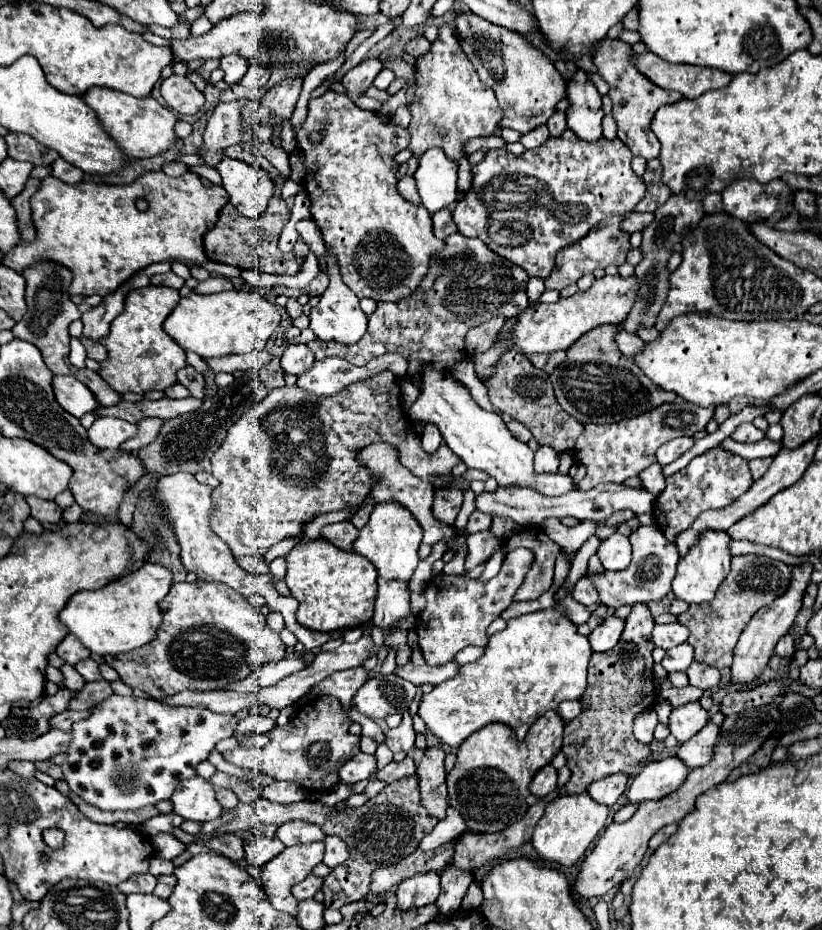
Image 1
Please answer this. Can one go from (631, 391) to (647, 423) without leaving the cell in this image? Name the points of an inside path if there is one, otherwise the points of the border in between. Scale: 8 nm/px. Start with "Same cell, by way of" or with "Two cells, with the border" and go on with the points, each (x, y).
Two cells, with the border (584, 425), (604, 425), (641, 416), (646, 412), (650, 412), (650, 410), (654, 410), (654, 408), (658, 408), (658, 406), (675, 402), (679, 397)

